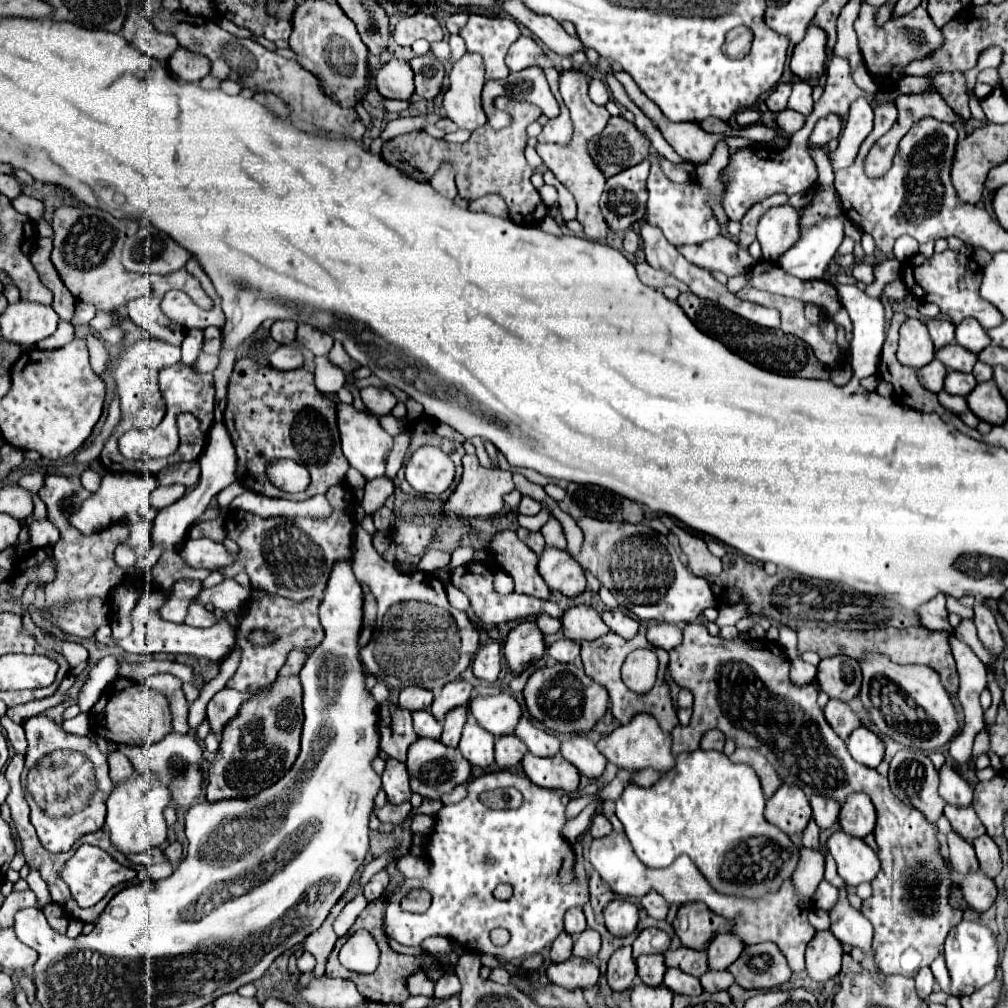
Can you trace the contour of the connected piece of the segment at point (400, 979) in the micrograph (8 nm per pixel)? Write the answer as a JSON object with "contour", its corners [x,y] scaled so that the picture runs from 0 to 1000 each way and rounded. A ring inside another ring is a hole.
{"contour":[[[384,938],[384,962],[374,960],[368,966],[356,966],[344,962],[334,952],[336,940],[330,940],[324,952],[324,968],[326,970],[346,970],[354,976],[354,982],[362,990],[370,990],[372,994],[402,994],[406,990],[404,970],[420,958],[420,946],[396,946]],[[384,986],[384,990],[382,990]]]}

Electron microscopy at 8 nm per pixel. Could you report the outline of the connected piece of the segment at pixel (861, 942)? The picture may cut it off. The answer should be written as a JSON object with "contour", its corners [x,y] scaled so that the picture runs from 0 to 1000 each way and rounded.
{"contour":[[[832,881],[832,893],[822,903],[824,913],[824,925],[828,931],[836,937],[852,938],[858,942],[860,950],[854,954],[856,960],[870,964],[870,958],[866,954],[866,942],[864,942],[864,931],[866,931],[866,919],[864,915],[854,907],[854,903],[848,903],[840,893],[840,883]]]}

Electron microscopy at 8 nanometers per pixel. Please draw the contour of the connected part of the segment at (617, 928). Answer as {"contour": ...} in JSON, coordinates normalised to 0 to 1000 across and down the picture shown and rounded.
{"contour":[[[608,893],[606,897],[602,897],[598,903],[598,909],[600,909],[602,923],[614,931],[624,929],[634,915],[632,899],[620,893]]]}

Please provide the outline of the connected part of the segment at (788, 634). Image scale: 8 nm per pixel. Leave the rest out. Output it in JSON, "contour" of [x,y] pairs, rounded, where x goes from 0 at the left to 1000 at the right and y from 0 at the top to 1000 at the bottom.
{"contour":[[[773,621],[773,641],[775,641],[775,645],[779,649],[781,649],[782,653],[791,653],[793,651],[793,647],[791,647],[791,629],[789,629],[789,625],[781,621]]]}

